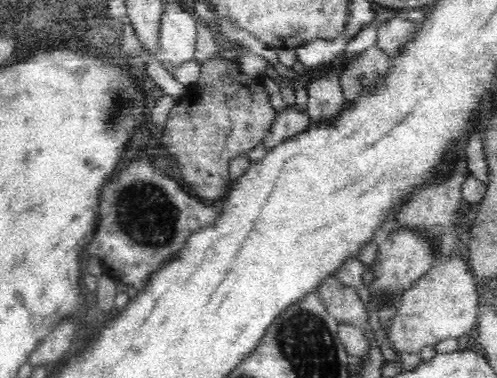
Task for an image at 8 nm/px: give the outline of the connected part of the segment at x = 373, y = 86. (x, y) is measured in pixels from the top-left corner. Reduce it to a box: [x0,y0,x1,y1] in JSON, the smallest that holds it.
[338,44,392,108]

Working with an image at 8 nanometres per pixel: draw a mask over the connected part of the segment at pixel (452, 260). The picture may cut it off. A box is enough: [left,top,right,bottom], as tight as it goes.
[386,252,479,355]

